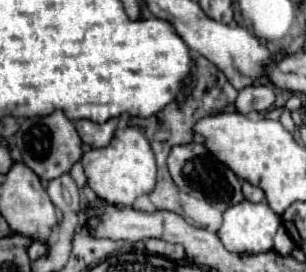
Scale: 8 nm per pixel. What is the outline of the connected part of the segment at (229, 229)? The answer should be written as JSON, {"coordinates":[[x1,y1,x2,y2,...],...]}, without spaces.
{"coordinates":[[243,200,223,214,223,226,219,238,229,252,269,252,273,250,273,236,281,224,281,218,269,208,269,204,253,204]]}

